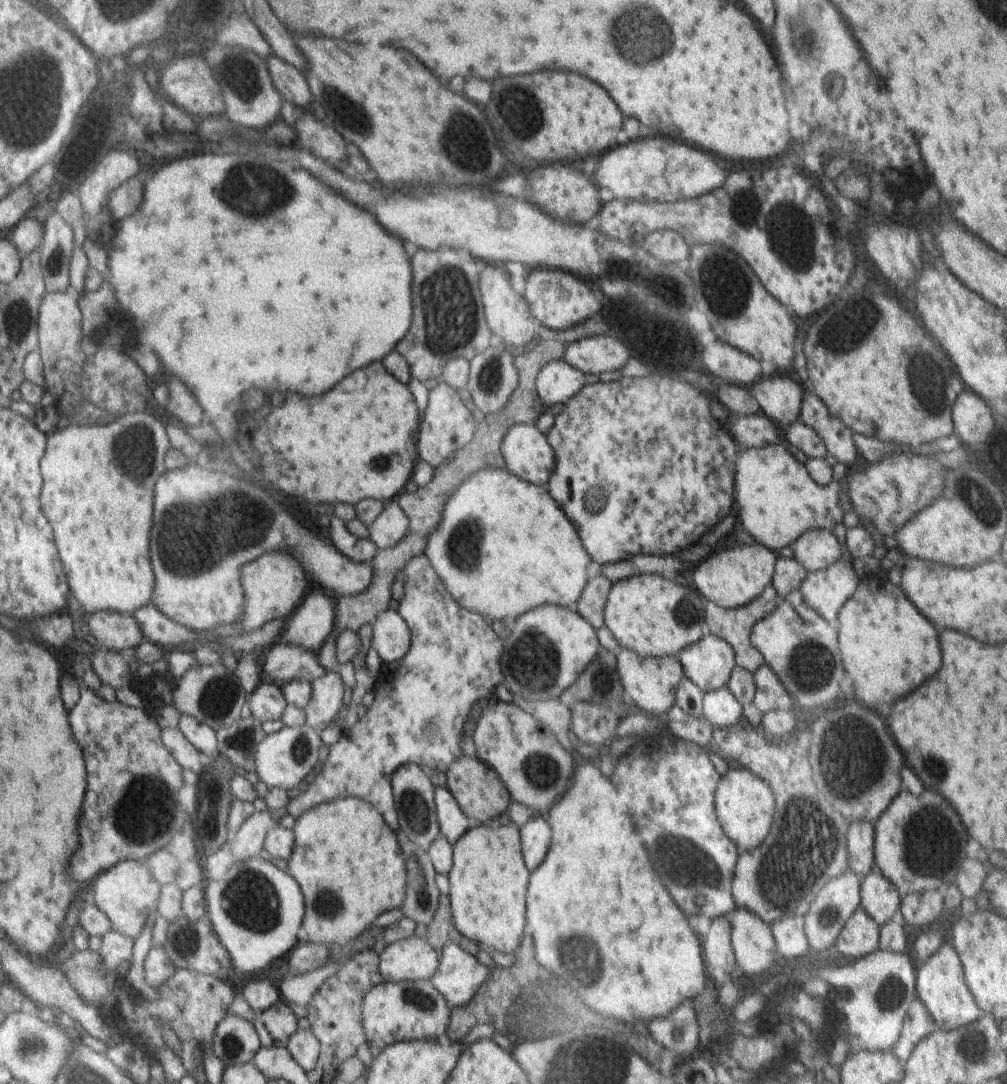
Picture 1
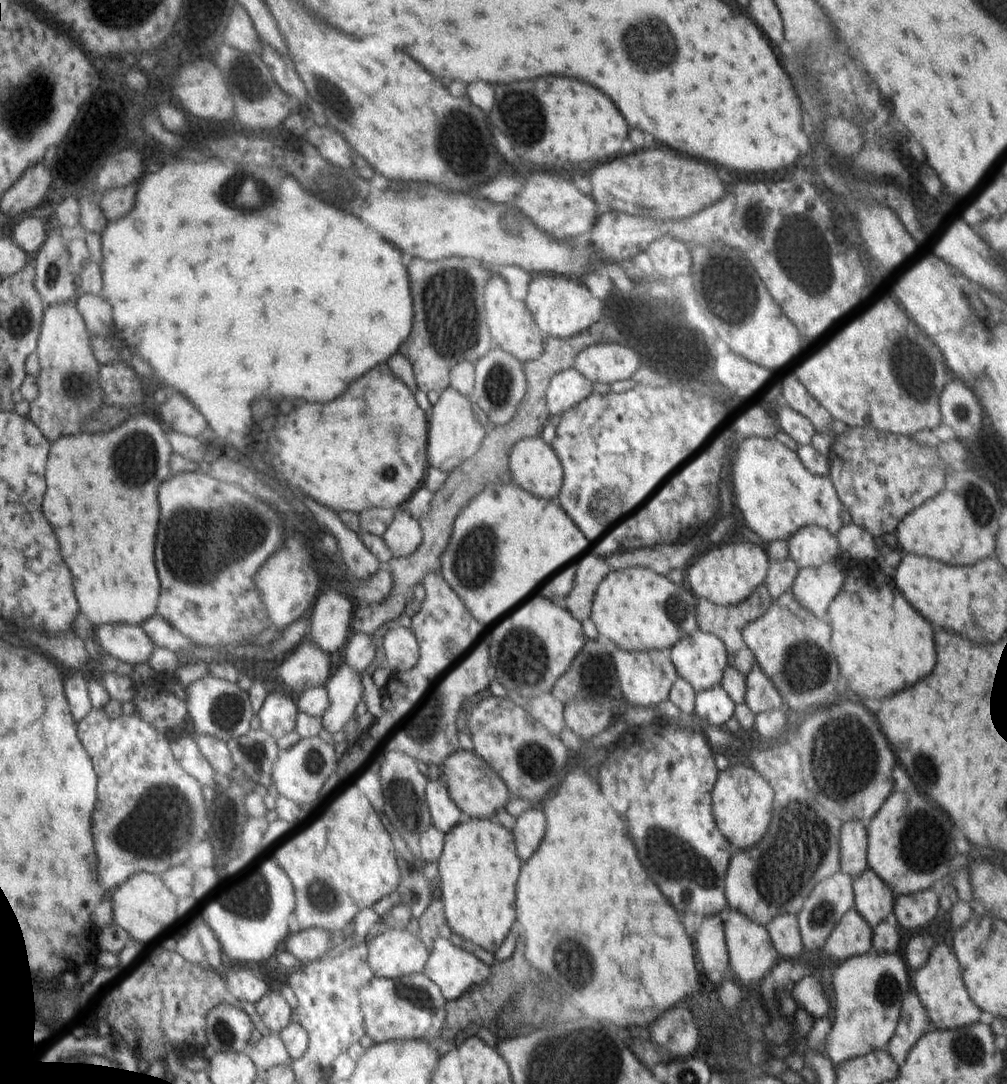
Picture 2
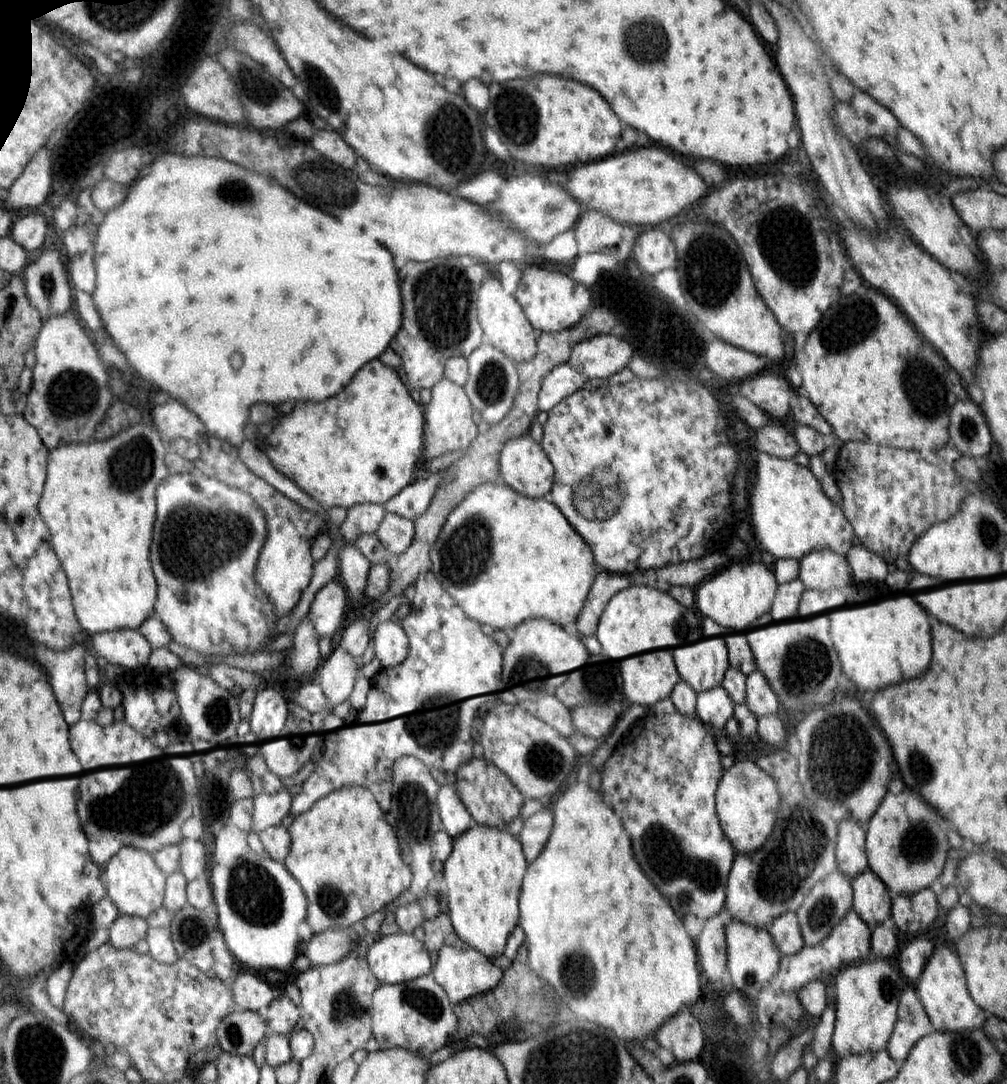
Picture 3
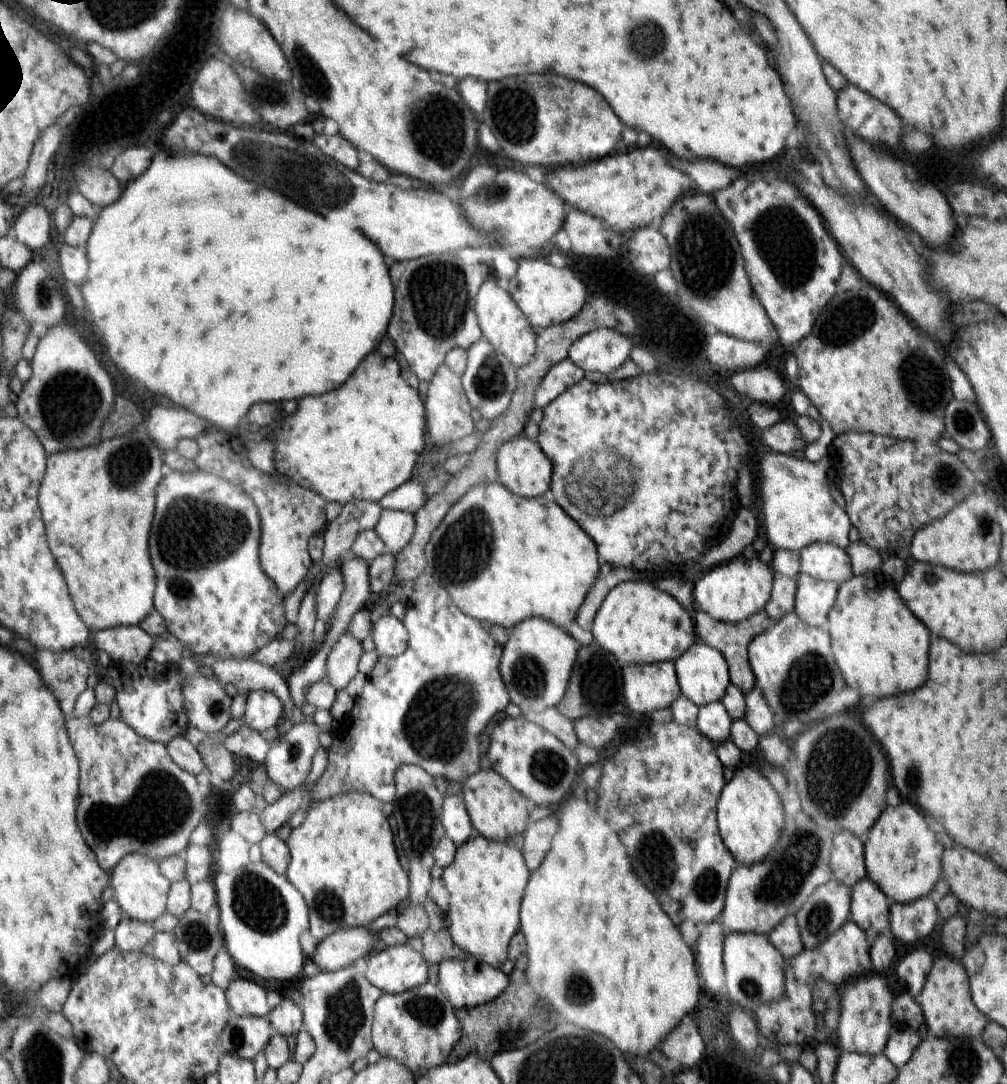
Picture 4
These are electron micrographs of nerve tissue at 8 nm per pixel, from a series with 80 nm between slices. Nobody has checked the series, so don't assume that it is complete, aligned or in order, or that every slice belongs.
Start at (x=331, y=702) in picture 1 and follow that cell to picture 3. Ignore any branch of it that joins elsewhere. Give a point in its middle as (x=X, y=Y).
(x=336, y=676)

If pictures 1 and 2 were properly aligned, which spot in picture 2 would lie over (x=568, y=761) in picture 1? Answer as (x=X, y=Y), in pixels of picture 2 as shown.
(x=561, y=753)

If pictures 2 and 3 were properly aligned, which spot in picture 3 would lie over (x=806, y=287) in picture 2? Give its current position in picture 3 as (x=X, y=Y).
(x=794, y=275)

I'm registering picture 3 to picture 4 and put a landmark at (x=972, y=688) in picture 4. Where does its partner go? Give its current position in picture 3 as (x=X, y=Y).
(x=970, y=677)

